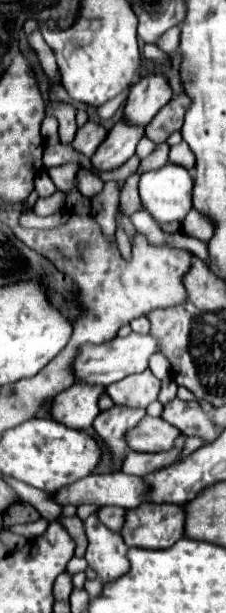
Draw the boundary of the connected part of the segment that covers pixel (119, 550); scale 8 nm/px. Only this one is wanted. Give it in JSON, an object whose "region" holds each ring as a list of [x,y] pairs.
{"region":[[[90,515],[86,521],[86,535],[88,535],[88,549],[86,561],[88,567],[96,571],[102,585],[116,581],[122,573],[128,573],[130,563],[126,559],[126,543],[120,533],[106,529],[96,515]]]}

